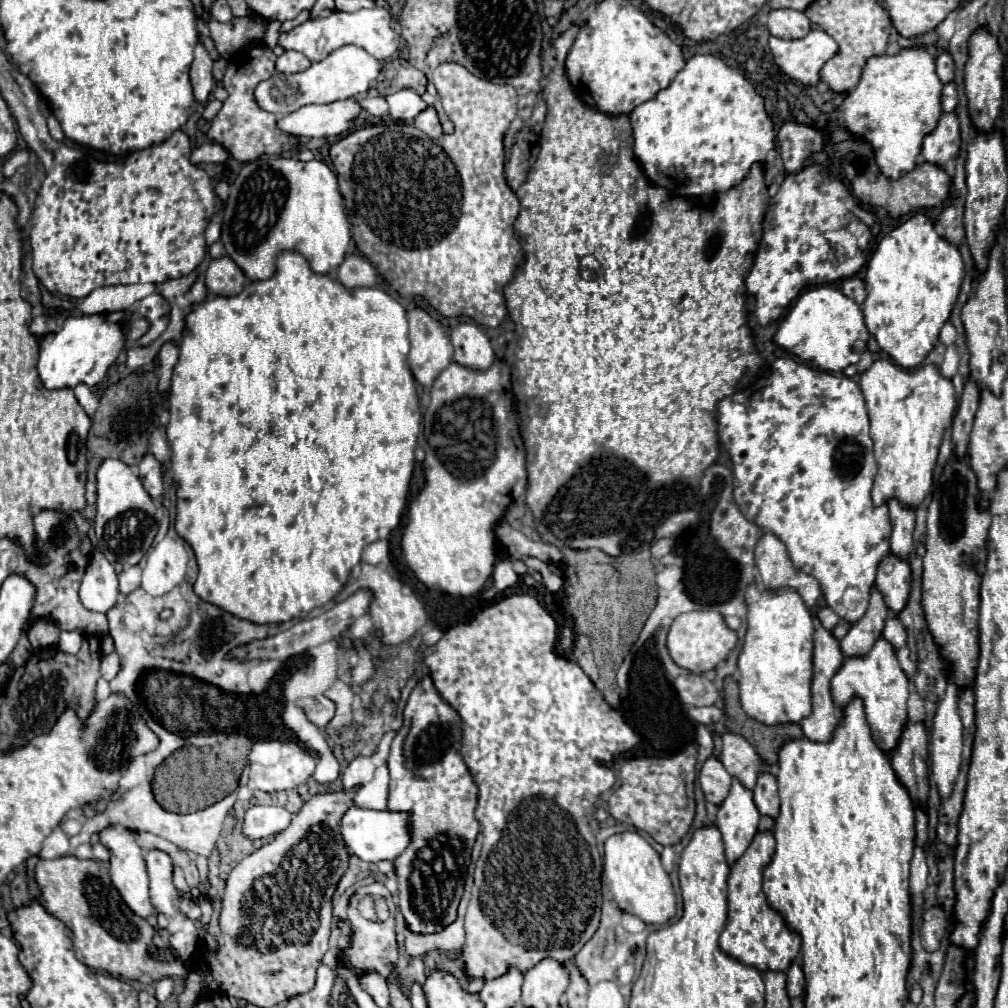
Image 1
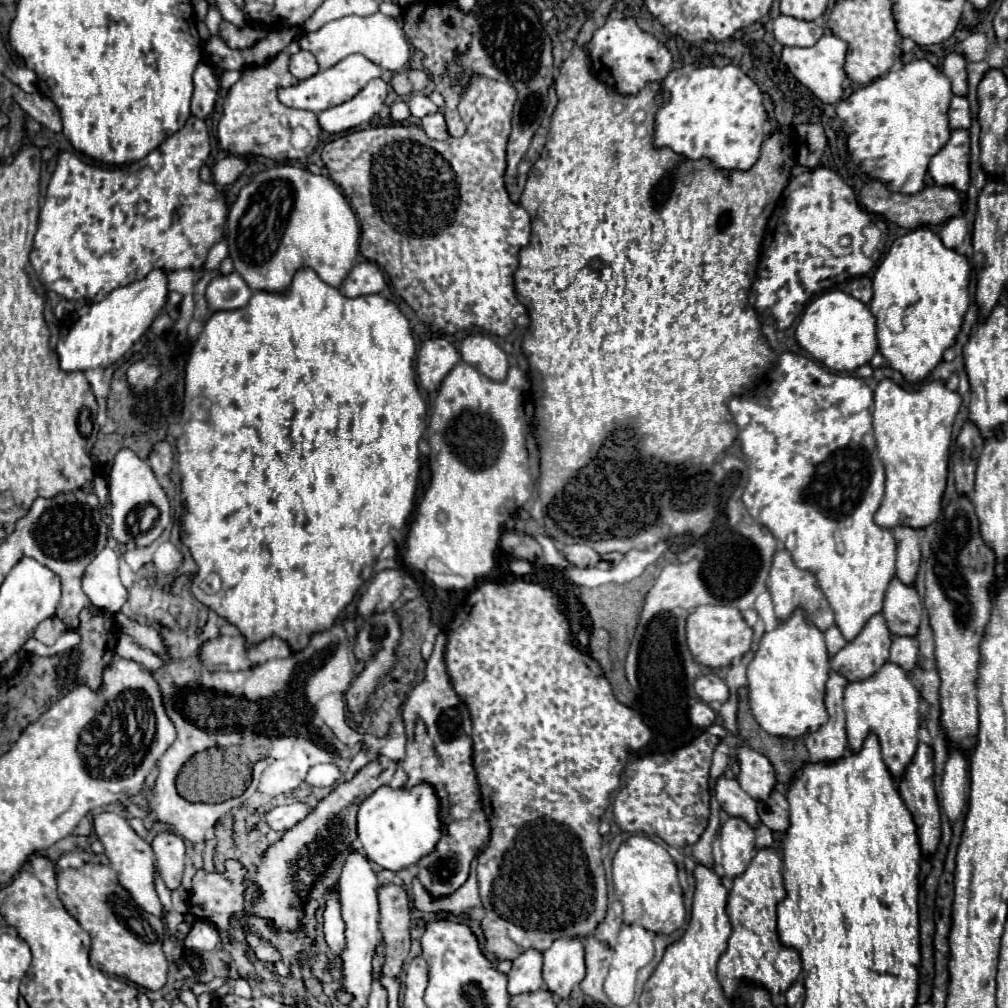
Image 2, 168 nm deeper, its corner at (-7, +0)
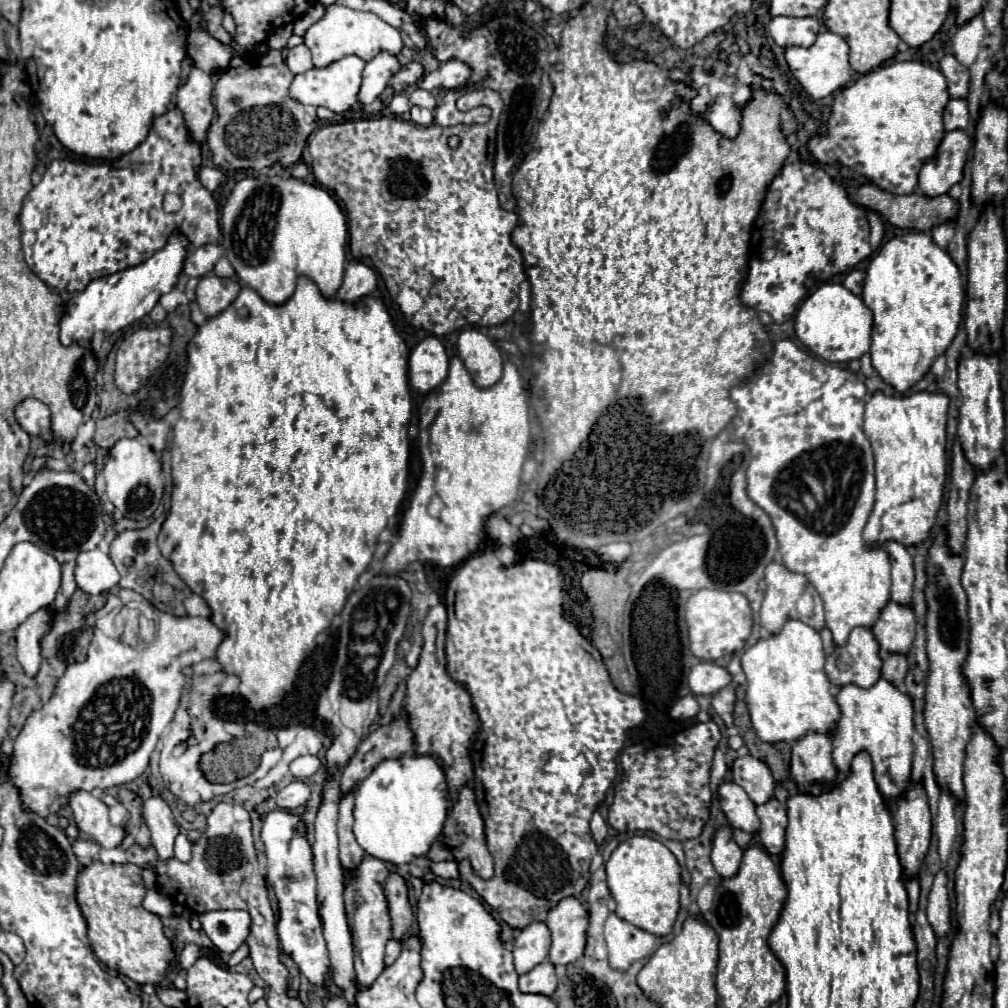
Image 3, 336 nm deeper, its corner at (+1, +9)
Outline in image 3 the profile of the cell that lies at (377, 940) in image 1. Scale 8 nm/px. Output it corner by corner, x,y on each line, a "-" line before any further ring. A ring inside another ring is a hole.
390,873
384,883
384,895
388,901
388,913
392,921
392,939
402,939
412,925
412,907
408,903
406,881
398,873

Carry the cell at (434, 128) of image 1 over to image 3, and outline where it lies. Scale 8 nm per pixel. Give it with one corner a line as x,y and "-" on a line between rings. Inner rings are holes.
412,107
412,121
418,125
432,125
434,121
434,113
430,109
422,109
422,107

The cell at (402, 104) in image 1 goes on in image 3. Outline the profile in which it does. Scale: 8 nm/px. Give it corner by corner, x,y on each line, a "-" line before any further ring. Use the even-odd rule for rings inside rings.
412,89
410,91
410,103
418,105
418,107
426,107
426,109
434,109
436,107
436,99
432,97
432,93
422,91
422,89

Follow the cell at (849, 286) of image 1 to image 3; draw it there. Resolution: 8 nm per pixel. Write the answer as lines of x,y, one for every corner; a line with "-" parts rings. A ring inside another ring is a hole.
852,269
846,279
844,279
844,287
850,289
854,295
862,295
862,287
864,287
864,271
860,269

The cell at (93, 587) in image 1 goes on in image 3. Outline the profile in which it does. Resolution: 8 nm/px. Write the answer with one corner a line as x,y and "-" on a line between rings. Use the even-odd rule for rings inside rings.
96,547
92,551
84,551
76,559
76,583
82,591
90,595
108,593
120,583
120,573
116,571
108,551
104,547

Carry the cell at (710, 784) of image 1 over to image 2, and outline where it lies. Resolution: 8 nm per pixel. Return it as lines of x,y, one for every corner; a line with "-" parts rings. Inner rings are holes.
726,776
718,778
716,800
720,802
722,810
728,812
730,816
742,816
742,820
746,820
748,824
754,824
754,828
760,824
760,818
756,812
756,800
740,788
738,780
730,780

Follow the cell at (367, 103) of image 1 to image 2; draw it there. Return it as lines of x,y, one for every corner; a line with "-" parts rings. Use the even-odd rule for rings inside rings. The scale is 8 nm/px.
396,100
392,104
392,118
396,122
406,122
410,118
410,108
408,108
408,104
404,100

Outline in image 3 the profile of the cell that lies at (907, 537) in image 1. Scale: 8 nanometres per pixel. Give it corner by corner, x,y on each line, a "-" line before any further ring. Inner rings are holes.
886,541
884,549
890,555
892,563
892,599
902,605
912,603
912,585
914,585
914,567
908,547
898,541

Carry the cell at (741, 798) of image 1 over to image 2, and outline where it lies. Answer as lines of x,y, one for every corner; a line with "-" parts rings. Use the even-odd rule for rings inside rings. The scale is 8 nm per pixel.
730,818
720,830
722,842
722,866
728,878
740,876
754,856
754,828
740,818

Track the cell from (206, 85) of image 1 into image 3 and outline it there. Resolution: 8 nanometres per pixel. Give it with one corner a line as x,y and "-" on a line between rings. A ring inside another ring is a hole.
192,65
186,83
178,89
178,109
184,113
186,127
196,143
202,143
210,121
214,117
212,105
212,91
214,83
208,73

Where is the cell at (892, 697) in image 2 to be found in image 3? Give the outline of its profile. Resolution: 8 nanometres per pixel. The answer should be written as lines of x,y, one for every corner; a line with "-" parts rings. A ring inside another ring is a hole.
880,677
876,685
864,689
858,685
844,685
836,697
840,707
840,719
832,729
832,755
842,773
848,771
850,759
858,751
868,751
874,765
874,777
880,793
886,801
906,791
906,779
912,773
912,731
914,731
914,705
912,699
902,693
894,683

